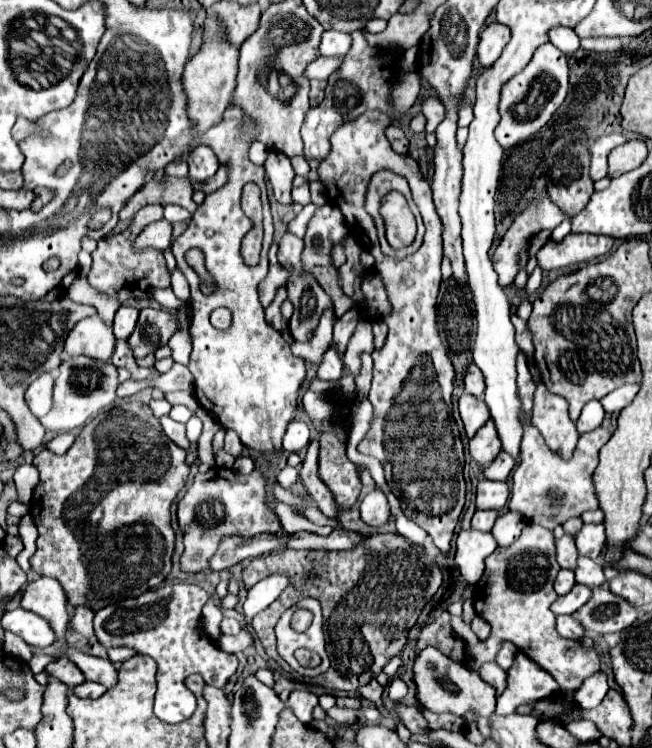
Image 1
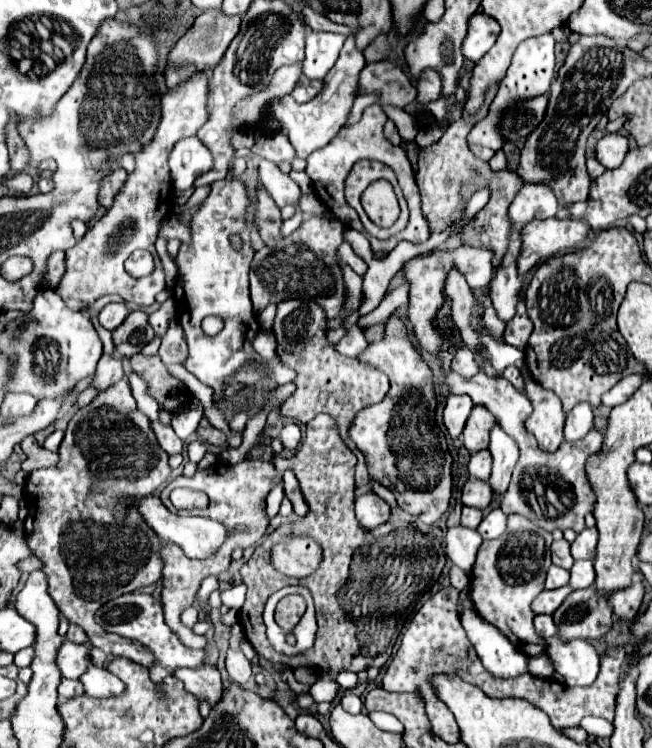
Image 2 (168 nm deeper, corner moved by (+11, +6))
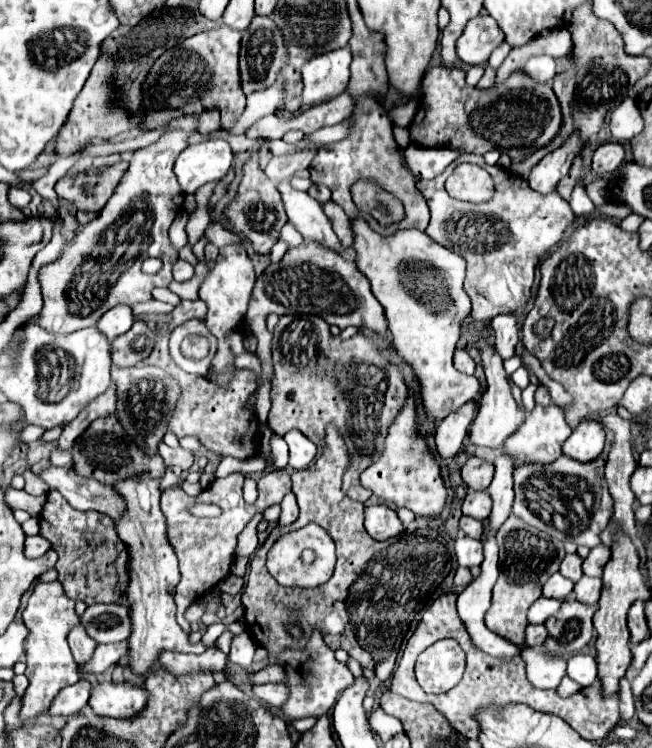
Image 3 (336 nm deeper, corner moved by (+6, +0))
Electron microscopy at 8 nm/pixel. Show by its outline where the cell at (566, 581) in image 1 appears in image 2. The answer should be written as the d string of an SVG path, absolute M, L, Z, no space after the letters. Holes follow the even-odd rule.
M551 566L547 570L547 580L545 580L545 590L555 590L555 588L561 588L569 582L569 572L563 570L563 568L557 568L557 566Z

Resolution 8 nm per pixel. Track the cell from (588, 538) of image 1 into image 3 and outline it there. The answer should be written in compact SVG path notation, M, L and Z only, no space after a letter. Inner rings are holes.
M604 544L594 546L590 550L590 554L584 558L584 564L582 564L584 574L600 578L602 576L602 568L604 568L604 564L606 564L608 558L610 558L610 548L608 546L604 546Z

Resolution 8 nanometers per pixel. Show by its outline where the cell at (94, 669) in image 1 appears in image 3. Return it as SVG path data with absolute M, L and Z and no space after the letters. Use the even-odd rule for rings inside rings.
M98 682L90 690L88 704L98 716L130 718L146 704L146 692L132 682Z

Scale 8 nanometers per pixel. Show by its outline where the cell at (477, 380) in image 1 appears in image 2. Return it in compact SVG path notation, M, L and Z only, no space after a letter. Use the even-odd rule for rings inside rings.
M469 348L457 350L455 358L451 360L451 368L455 372L459 372L461 376L465 376L465 378L473 378L479 372L479 366L477 366L477 362L473 358L473 352Z

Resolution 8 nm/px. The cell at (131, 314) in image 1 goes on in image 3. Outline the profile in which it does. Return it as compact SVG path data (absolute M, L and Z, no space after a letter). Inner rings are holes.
M120 304L120 306L110 308L110 310L98 320L96 326L98 326L98 330L100 330L108 340L114 340L116 336L124 334L132 324L134 324L134 316L132 316L130 306Z

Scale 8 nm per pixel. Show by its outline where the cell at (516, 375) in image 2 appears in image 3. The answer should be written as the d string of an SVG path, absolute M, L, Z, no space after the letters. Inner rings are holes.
M520 366L510 378L512 378L512 382L514 382L518 388L526 388L526 386L530 384L530 372L528 372L524 366Z

